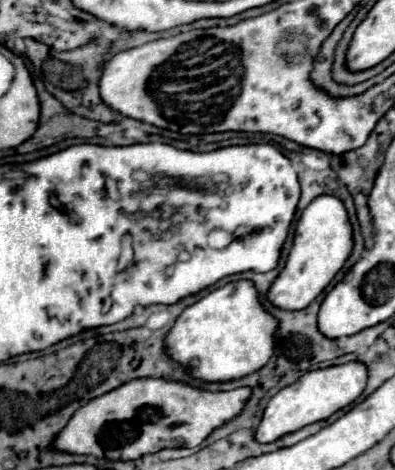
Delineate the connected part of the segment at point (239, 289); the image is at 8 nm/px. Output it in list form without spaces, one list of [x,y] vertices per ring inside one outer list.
[[[237,280],[209,292],[197,304],[185,308],[175,326],[169,330],[165,346],[169,356],[187,366],[195,378],[205,382],[227,382],[253,374],[269,362],[269,356],[273,356],[273,332],[277,332],[277,320],[273,320],[273,316],[269,316],[269,312],[259,302],[255,284],[251,280]]]

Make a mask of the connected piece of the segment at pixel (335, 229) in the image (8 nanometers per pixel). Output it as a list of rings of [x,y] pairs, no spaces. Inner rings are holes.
[[[317,196],[317,200],[313,200],[309,208],[305,208],[305,212],[297,222],[297,232],[287,264],[273,282],[273,286],[269,288],[267,298],[277,308],[285,310],[307,308],[343,268],[351,250],[353,250],[353,226],[349,222],[349,214],[345,212],[345,204],[341,204],[337,196]]]

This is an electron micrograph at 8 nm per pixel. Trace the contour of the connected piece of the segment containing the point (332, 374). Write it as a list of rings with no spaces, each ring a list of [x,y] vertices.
[[[347,362],[343,366],[329,366],[303,374],[295,384],[279,390],[269,400],[255,438],[259,442],[275,442],[285,434],[297,432],[303,426],[329,418],[333,412],[349,406],[361,396],[361,392],[365,390],[365,376],[365,364],[361,362]]]

